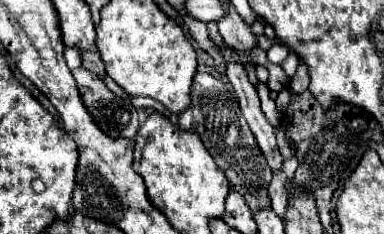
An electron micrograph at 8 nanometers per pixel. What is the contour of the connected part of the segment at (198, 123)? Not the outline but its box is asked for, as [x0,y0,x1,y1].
[178,72,272,214]

